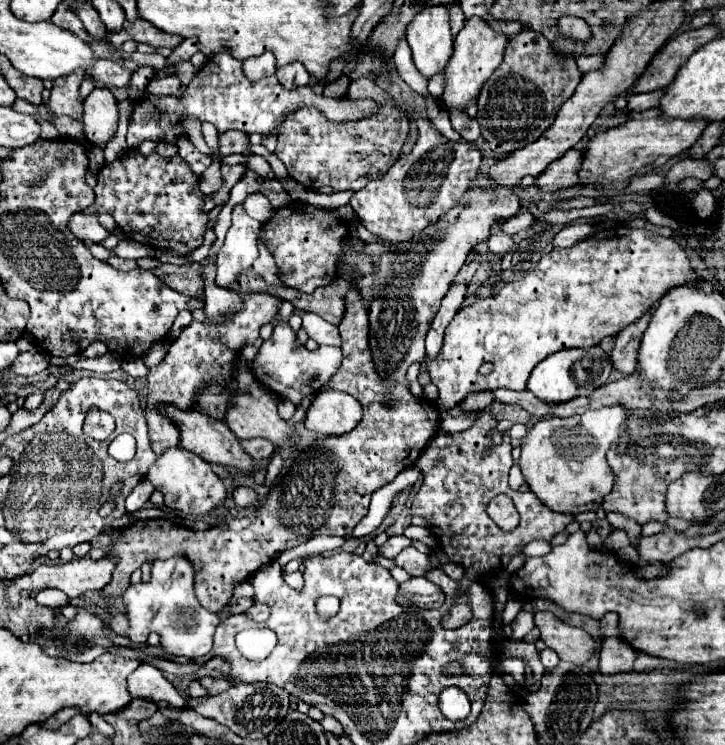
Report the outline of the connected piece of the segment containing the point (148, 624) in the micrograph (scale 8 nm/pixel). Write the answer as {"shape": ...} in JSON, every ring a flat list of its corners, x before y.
{"shape":[[183,556,153,562,151,580,145,584,131,584,123,596,125,614,129,618,131,642,145,642,151,632,159,632,161,646,167,654,201,658,213,648,213,632,219,624,217,614,207,612,195,598,193,592,193,564]]}

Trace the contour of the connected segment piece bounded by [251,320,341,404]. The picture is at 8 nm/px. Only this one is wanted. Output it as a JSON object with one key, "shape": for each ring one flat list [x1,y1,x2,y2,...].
{"shape":[[281,320,275,324,275,332,269,340,263,342,259,348,257,358,251,362,251,370,255,372,255,378,259,382,265,382,271,390,275,390,279,396,289,398,291,402,299,404,305,396,311,396,323,388,331,380,331,376,341,366,341,350,333,346,319,346,315,352,305,350,305,346,295,346,295,332,291,326]]}

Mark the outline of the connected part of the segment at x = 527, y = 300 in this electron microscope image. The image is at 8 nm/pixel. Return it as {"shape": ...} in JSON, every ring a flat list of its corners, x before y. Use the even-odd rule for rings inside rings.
{"shape":[[617,224,601,228,571,248,553,248,537,262,535,270,505,284,499,294,481,298,471,306,463,306,455,314,455,320,447,326,439,356,435,360,427,360,431,380,439,388,439,402,447,410,457,406,471,392,495,388,525,390,531,370,547,356,565,348,597,346,605,336,617,336,623,328,653,310,657,300,671,288,693,284,697,284,697,276,683,248,673,238,663,238,649,230],[483,362,493,362,493,372,487,376,479,372]]}

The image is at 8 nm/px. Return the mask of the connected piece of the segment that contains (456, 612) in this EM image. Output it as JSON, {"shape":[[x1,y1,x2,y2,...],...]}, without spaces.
{"shape":[[461,594,459,600,455,602,455,606,451,608,451,612,449,612,447,616,443,616,441,624,443,624,445,628,459,628,459,626,465,624,469,618,471,618,471,610,467,608,467,604,465,604,465,596]]}

